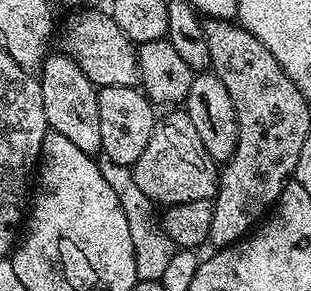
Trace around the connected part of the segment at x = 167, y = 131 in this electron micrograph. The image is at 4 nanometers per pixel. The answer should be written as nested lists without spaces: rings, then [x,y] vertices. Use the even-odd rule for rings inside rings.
[[[179,112],[179,114],[167,114],[164,118],[162,115],[162,117],[156,121],[153,136],[149,136],[149,144],[145,144],[145,152],[141,152],[141,156],[135,161],[133,173],[137,180],[137,188],[141,188],[141,192],[145,192],[145,196],[150,198],[152,203],[159,204],[159,202],[163,202],[162,205],[164,207],[176,206],[177,204],[189,204],[189,200],[205,200],[206,198],[214,199],[215,191],[217,189],[217,164],[209,156],[209,152],[205,152],[205,144],[201,144],[201,136],[197,136],[197,128],[193,128],[193,120],[189,120],[189,116],[185,112]],[[175,160],[177,160],[177,166],[181,166],[179,172],[173,170]],[[159,168],[169,168],[169,170],[173,170],[173,172],[157,172]],[[191,168],[193,168],[193,170],[191,170]]]

